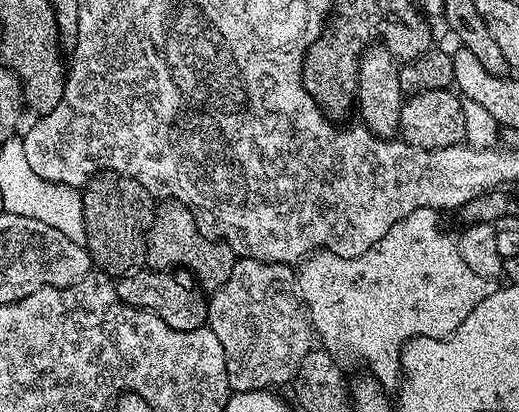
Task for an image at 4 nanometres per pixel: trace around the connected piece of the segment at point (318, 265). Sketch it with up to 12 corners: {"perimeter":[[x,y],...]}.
{"perimeter":[[441,211],[317,250],[296,288],[319,345],[388,392],[410,339],[449,338],[493,279]]}

